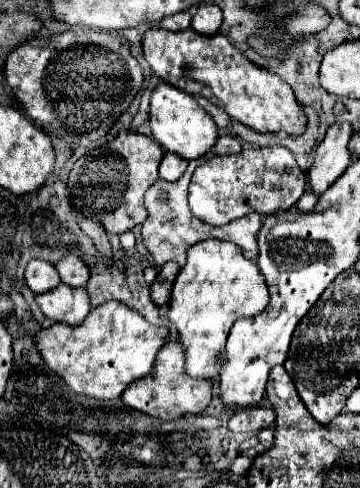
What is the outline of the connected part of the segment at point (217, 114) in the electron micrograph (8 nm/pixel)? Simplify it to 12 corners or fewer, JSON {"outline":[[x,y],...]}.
{"outline":[[198,97],[196,101],[202,105],[220,129],[230,125],[228,117],[214,103]]}

